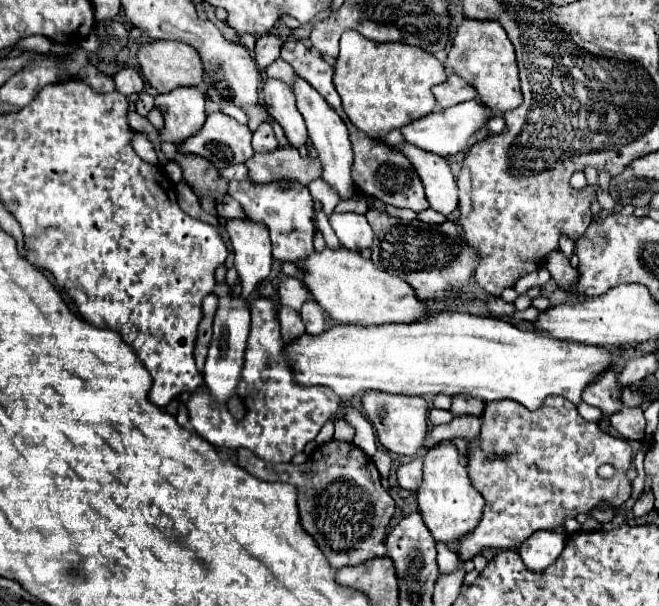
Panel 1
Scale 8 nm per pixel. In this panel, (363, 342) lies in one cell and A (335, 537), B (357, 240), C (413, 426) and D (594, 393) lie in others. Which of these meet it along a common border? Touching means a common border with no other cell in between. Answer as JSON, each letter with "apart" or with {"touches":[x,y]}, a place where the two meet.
{"A":{"touches":[361,450]},"B":"apart","C":{"touches":[391,393]},"D":{"touches":[592,381]}}

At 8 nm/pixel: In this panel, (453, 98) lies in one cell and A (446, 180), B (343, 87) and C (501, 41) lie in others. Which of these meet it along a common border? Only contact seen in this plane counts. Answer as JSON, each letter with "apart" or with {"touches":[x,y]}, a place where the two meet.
{"A":"apart","B":{"touches":[434,85]},"C":{"touches":[465,81]}}

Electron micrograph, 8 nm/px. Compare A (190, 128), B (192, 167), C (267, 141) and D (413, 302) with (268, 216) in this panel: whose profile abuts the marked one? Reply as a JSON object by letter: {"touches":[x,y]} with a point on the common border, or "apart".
{"A":"apart","B":{"touches":[228,188]},"C":"apart","D":{"touches":[305,258]}}

